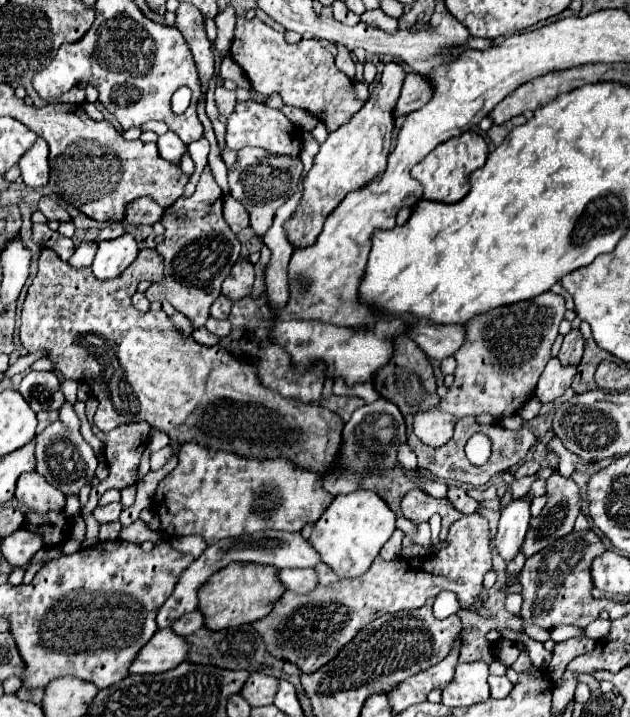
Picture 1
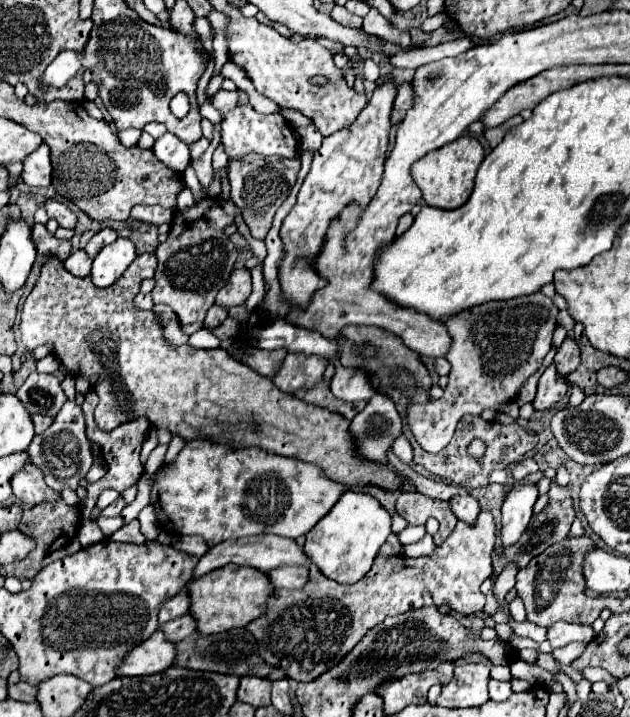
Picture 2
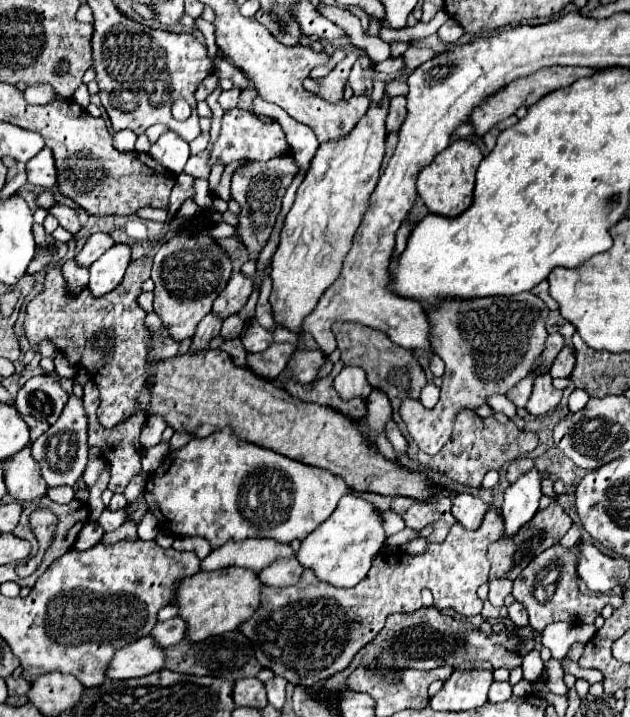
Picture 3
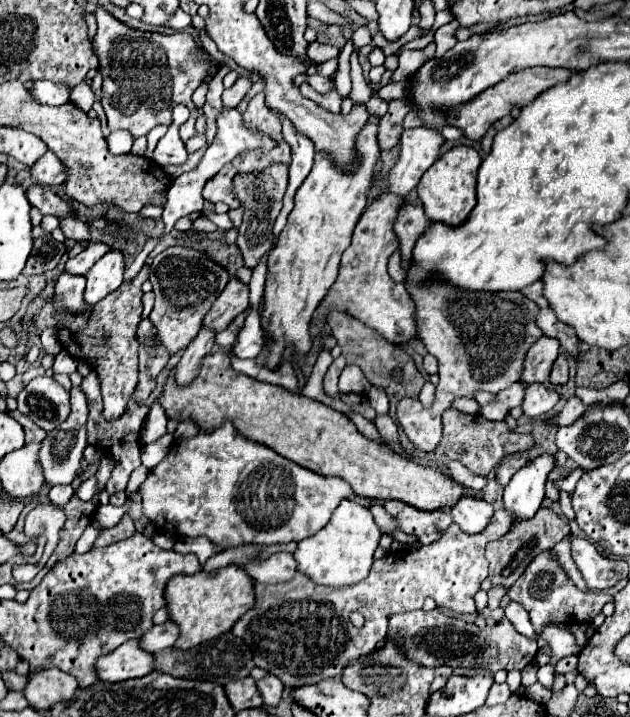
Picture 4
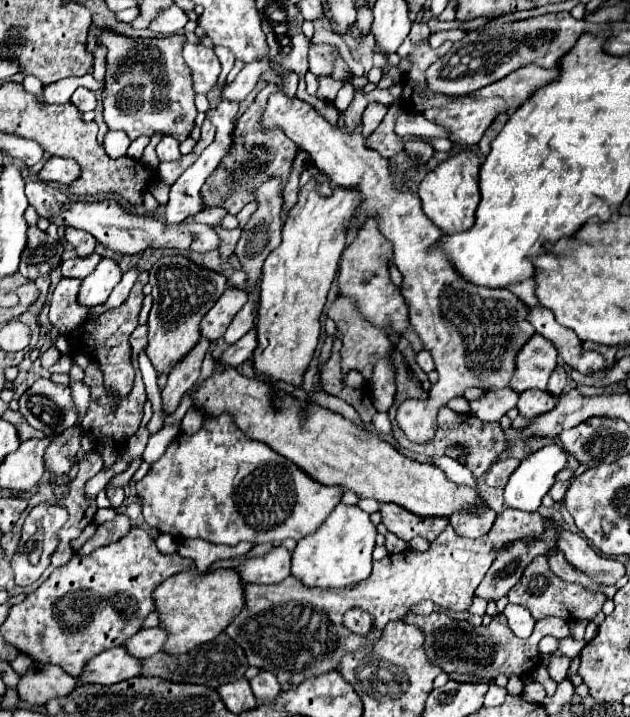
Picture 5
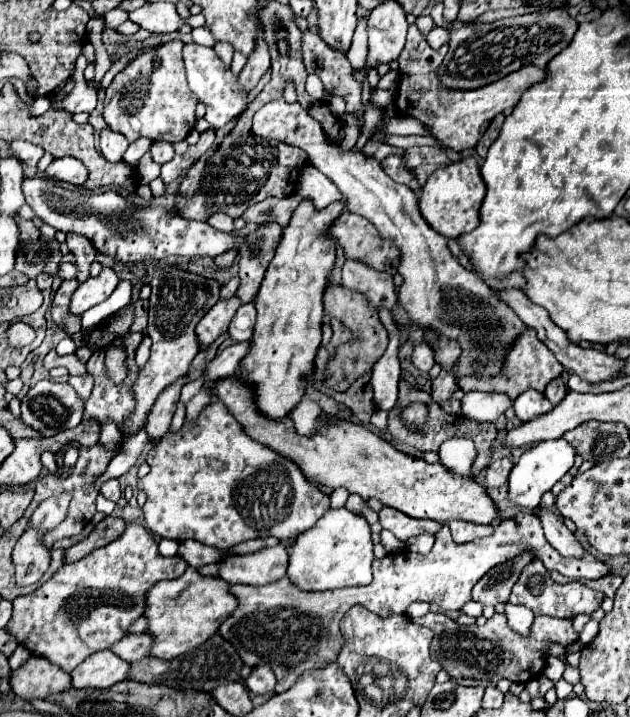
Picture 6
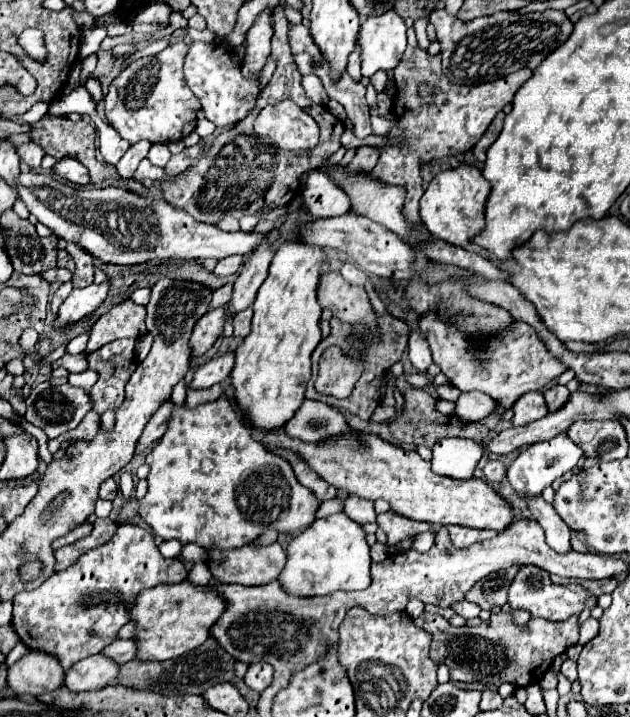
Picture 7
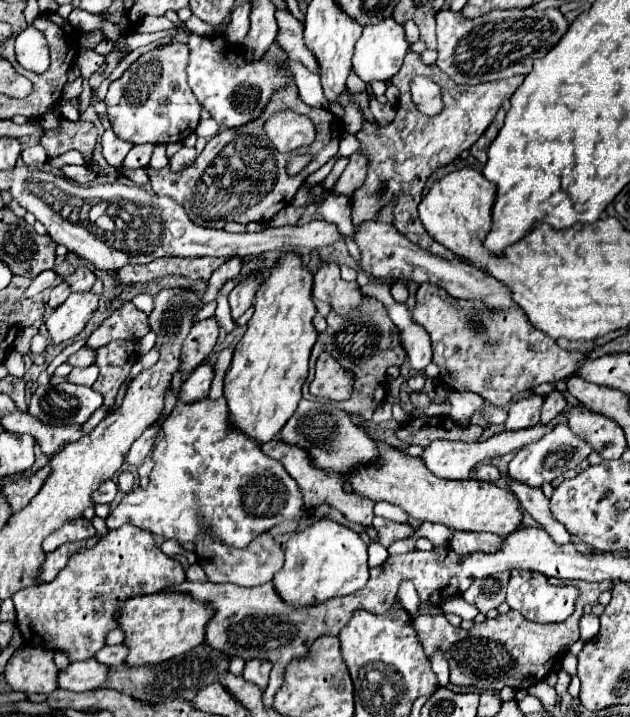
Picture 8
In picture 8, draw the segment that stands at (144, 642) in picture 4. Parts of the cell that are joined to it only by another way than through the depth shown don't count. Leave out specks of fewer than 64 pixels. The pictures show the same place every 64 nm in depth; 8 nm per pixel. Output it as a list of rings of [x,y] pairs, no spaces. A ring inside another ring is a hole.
[[[118,644],[118,646],[104,646],[102,650],[98,650],[98,654],[94,654],[94,658],[106,666],[120,666],[126,660],[126,646]]]

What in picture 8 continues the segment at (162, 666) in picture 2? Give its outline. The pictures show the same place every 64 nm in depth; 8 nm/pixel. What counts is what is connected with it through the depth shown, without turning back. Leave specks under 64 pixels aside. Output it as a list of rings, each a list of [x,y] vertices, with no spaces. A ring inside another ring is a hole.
[[[94,658],[72,662],[58,674],[58,688],[70,692],[88,692],[102,686],[108,678],[108,666],[94,662]]]

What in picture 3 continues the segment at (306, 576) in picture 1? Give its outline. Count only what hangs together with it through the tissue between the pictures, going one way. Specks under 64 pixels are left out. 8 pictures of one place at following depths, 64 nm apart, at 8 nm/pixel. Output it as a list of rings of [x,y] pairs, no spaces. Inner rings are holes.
[[[280,558],[278,562],[272,562],[272,566],[268,566],[266,570],[258,572],[258,578],[264,586],[292,586],[294,582],[298,582],[300,574],[302,574],[302,566],[296,558]]]

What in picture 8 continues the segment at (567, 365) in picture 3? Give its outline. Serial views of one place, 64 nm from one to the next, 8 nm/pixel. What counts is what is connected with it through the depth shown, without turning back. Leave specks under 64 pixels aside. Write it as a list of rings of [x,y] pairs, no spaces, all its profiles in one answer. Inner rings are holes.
[[[550,392],[544,396],[544,406],[542,406],[542,418],[540,418],[540,424],[546,424],[546,422],[552,422],[562,410],[566,408],[566,400],[562,398],[560,392]]]

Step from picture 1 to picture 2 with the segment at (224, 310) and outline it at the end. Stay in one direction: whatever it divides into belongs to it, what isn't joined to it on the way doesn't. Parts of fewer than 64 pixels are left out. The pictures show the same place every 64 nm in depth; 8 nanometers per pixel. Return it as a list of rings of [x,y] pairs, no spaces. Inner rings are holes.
[[[214,304],[214,306],[208,310],[206,318],[204,318],[204,328],[206,328],[206,330],[214,330],[214,328],[220,326],[226,318],[228,318],[228,310],[224,310],[224,308],[220,308],[220,306]]]

